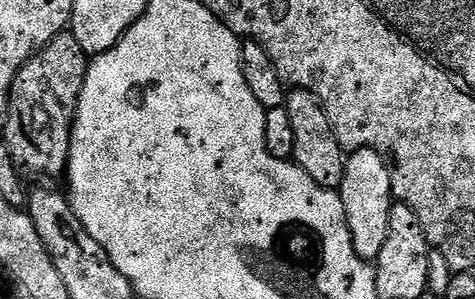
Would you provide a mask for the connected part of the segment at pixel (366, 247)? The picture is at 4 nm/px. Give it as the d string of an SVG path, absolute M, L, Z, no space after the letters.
M357 149L345 160L344 178L340 184L340 198L342 207L346 207L346 223L350 227L350 239L354 251L362 260L372 263L382 251L383 244L386 243L386 227L390 223L390 211L394 204L392 196L392 171L389 162L381 154L375 153L373 149Z

